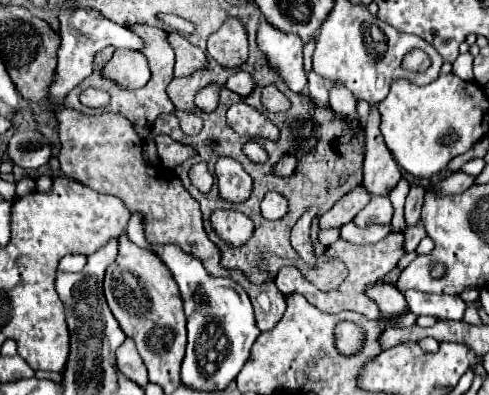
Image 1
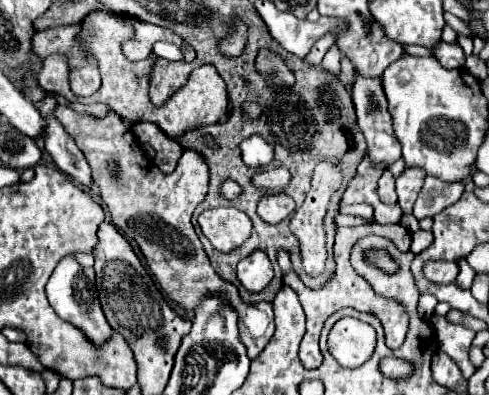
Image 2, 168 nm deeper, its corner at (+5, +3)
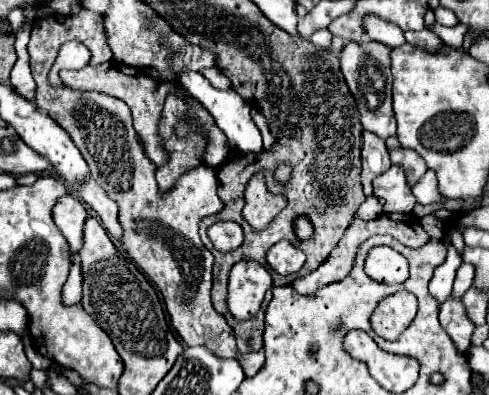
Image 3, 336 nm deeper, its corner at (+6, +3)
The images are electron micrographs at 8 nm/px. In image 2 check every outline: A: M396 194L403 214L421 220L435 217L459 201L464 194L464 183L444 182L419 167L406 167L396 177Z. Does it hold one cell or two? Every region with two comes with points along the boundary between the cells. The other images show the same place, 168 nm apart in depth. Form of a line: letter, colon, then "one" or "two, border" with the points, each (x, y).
A: two, border (428, 175), (424, 178), (422, 186), (418, 191), (412, 208), (412, 214)

